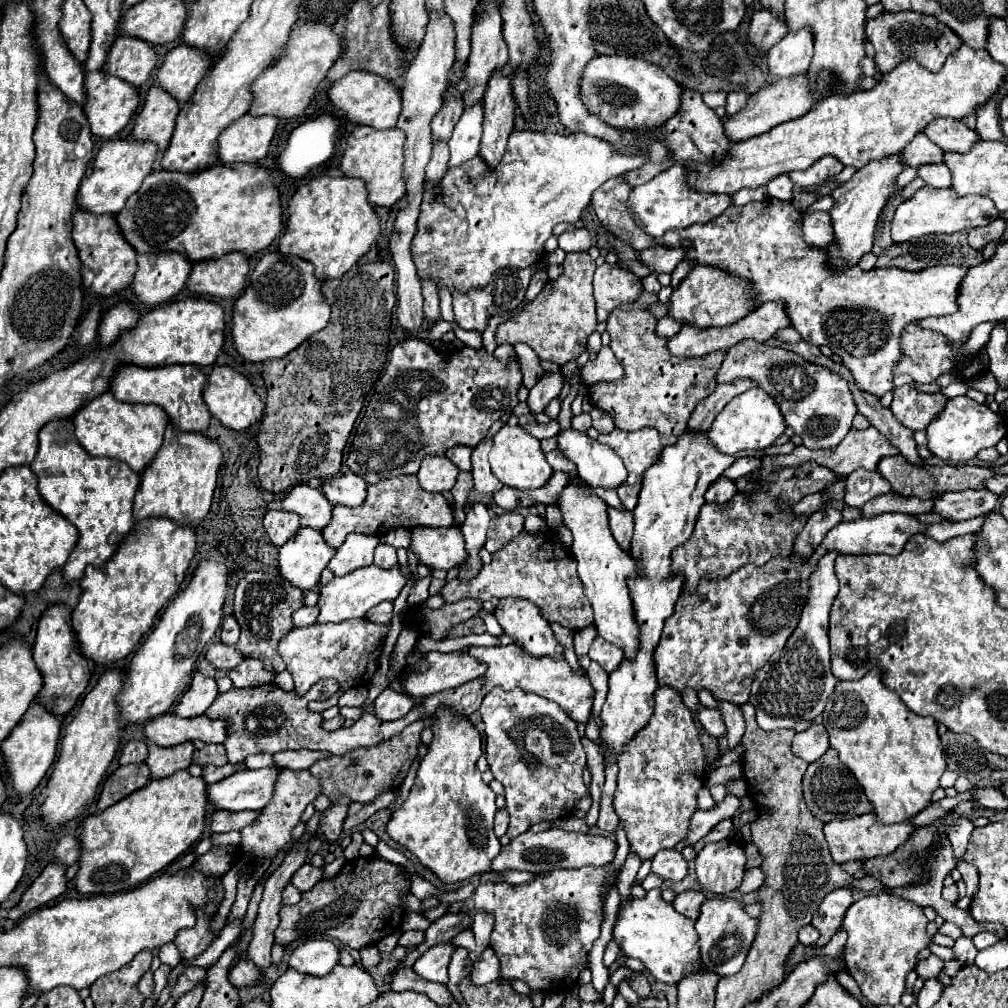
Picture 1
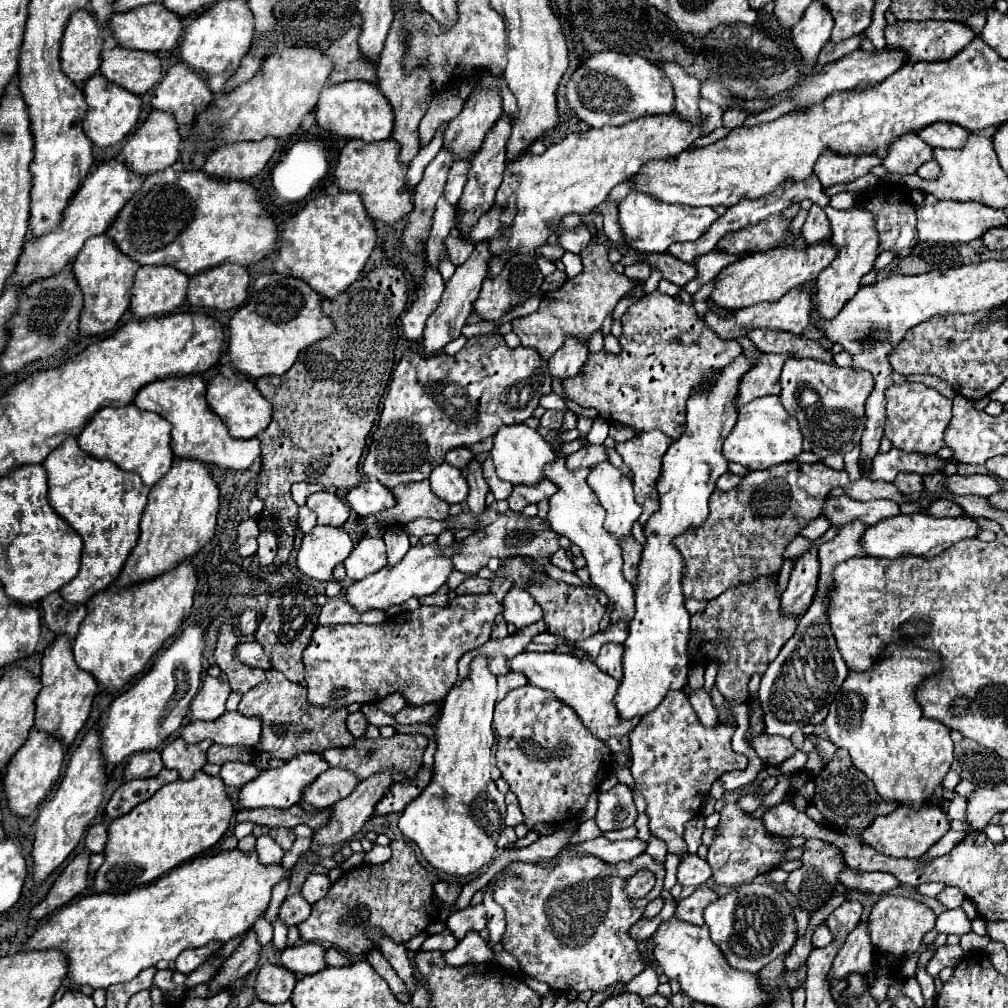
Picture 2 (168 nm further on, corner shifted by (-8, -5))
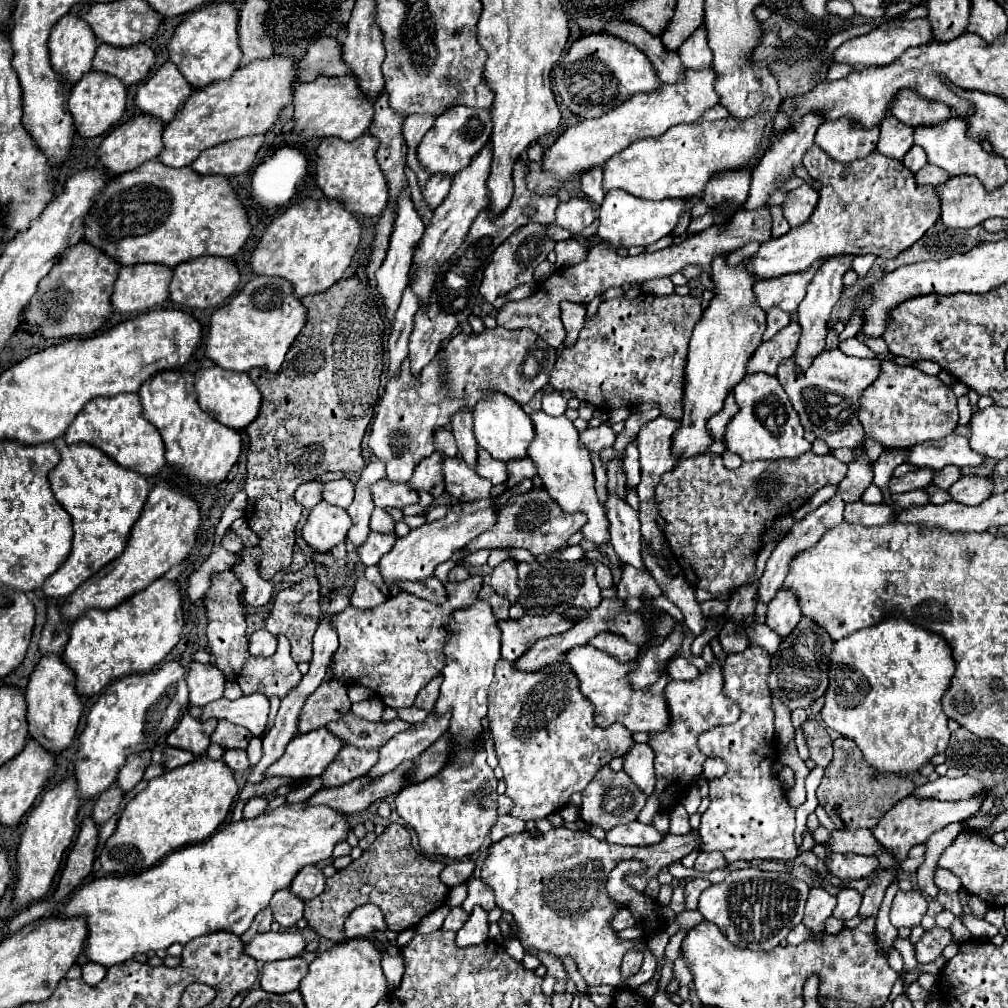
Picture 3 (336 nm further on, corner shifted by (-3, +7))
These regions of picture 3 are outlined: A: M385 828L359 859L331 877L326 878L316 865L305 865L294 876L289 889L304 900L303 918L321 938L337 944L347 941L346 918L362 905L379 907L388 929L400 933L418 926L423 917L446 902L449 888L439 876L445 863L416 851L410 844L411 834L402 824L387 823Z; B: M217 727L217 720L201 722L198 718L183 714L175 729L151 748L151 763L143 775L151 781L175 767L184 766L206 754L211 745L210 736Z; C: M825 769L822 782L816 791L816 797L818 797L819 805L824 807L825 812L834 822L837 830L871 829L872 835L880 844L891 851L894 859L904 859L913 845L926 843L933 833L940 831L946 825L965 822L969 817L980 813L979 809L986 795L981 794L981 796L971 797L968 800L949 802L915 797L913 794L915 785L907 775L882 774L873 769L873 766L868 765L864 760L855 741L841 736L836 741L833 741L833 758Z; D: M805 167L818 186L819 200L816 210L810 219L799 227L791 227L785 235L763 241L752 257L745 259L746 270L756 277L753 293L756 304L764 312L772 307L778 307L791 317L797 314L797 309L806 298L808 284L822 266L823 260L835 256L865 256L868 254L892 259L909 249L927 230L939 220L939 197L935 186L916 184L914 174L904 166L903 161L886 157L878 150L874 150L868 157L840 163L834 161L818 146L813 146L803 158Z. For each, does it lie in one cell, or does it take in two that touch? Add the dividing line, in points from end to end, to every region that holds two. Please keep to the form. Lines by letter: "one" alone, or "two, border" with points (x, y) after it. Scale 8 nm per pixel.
A: two, border (327, 878), (321, 893), (305, 902)
B: two, border (164, 741), (172, 747), (187, 750), (195, 759)
C: two, border (912, 794), (908, 793), (895, 803), (872, 829)
D: two, border (822, 261), (815, 261), (804, 270), (792, 272), (789, 275), (757, 280)

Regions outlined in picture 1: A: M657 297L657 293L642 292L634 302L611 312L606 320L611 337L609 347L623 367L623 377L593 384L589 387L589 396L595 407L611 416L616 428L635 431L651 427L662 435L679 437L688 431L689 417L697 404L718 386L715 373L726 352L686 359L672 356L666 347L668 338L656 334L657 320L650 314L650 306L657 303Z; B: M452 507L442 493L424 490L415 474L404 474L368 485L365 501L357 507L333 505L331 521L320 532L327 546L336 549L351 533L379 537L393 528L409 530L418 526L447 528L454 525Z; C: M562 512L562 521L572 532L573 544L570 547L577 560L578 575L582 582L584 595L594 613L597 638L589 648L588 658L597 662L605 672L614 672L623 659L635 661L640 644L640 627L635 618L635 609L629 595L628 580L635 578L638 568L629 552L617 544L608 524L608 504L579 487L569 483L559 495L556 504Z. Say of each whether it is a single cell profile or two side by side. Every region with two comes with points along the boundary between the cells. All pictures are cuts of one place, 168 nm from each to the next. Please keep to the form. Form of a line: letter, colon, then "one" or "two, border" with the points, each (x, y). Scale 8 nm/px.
A: one
B: one
C: two, border (597, 635), (616, 645), (622, 651), (624, 658)

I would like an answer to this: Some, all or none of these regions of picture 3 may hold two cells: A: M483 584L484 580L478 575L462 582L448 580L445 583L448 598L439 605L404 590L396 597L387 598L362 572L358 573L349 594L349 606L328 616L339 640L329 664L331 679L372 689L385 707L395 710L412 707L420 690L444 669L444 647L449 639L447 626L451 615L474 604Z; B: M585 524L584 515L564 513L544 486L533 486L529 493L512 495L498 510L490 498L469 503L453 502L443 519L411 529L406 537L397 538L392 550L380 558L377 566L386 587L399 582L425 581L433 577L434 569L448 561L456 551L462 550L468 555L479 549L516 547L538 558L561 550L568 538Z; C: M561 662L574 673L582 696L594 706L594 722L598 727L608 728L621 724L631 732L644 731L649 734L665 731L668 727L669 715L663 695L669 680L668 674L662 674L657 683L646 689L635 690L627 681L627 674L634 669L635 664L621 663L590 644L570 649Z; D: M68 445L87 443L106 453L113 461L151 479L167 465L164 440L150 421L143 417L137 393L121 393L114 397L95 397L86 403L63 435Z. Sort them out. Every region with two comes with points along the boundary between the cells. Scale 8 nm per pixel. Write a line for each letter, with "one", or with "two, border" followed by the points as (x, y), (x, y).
A: two, border (387, 600), (371, 608), (349, 606)
B: two, border (495, 510), (495, 521), (476, 538), (470, 540), (462, 549)
C: one
D: one

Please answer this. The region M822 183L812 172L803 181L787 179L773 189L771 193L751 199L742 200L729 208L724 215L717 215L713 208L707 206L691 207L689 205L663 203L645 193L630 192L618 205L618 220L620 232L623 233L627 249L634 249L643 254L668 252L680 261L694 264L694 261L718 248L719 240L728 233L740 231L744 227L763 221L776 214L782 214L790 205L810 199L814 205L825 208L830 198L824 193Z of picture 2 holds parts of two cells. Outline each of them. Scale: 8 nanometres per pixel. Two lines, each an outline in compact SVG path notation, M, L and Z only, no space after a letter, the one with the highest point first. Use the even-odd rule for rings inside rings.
M812 172L812 175L807 176L803 181L787 179L787 181L777 186L776 189L773 189L771 193L757 197L757 199L743 197L738 204L727 208L726 213L719 216L714 224L711 224L710 229L707 229L707 231L699 237L698 241L672 243L670 248L668 248L668 254L671 254L672 257L676 257L680 261L694 264L694 261L701 257L701 255L706 255L710 253L710 251L716 250L719 240L727 236L728 233L740 231L740 229L753 225L755 222L763 221L763 219L768 219L768 217L772 217L776 214L782 214L783 210L786 210L787 207L800 203L803 199L810 199L813 201L814 205L825 208L826 205L829 205L830 198L822 190L822 183L819 182L819 178L815 175L815 172Z
M630 192L618 205L620 232L623 233L627 249L634 249L643 254L668 252L672 243L698 241L699 237L710 229L719 218L713 208L707 206L663 203L645 193Z

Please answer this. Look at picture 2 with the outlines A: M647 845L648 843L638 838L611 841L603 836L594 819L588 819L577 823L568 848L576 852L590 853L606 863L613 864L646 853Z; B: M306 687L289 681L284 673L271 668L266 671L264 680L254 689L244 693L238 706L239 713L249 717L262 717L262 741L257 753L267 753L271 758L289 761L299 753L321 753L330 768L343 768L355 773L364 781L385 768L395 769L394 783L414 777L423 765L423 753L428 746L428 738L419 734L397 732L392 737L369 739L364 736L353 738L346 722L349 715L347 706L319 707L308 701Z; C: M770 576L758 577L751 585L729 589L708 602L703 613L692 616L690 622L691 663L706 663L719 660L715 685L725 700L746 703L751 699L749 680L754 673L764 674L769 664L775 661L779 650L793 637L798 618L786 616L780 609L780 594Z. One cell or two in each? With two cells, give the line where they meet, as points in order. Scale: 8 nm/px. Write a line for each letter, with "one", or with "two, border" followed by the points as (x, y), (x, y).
A: two, border (601, 833), (594, 838), (570, 844)
B: two, border (354, 738), (347, 746), (328, 746), (322, 751), (323, 753)
C: one

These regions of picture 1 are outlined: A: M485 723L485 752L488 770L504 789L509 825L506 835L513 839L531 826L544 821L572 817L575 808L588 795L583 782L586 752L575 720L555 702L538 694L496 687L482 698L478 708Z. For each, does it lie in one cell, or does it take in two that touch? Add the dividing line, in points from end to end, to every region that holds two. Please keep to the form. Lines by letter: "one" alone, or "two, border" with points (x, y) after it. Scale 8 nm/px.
A: one

